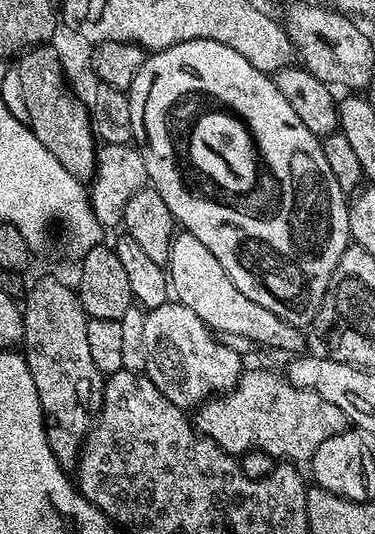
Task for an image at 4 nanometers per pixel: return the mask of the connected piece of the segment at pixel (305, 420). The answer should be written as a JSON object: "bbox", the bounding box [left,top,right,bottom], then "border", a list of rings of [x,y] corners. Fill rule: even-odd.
{"bbox":[192,368,348,463],"border":[[[250,368],[229,393],[215,395],[197,406],[192,421],[199,433],[212,438],[228,454],[241,455],[259,449],[269,457],[290,463],[309,462],[324,439],[332,439],[332,435],[348,429],[344,411],[328,403],[328,399],[320,399],[320,395],[307,389],[292,387],[281,372]]]}

